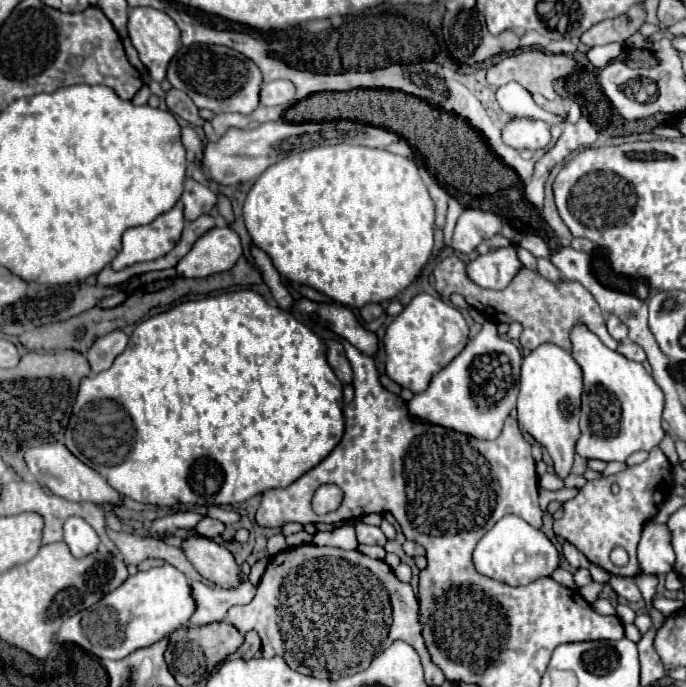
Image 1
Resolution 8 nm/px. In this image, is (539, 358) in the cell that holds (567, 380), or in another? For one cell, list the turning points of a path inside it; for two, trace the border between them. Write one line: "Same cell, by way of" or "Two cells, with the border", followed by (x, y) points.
Same cell, by way of (550, 372)

